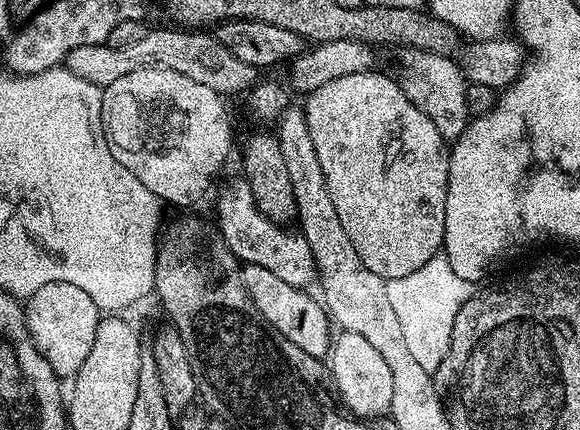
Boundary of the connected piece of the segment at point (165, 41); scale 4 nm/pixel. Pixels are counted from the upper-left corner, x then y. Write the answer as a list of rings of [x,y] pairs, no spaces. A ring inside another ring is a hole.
[[[179,26],[171,28],[152,27],[138,42],[129,46],[114,48],[106,44],[79,46],[67,56],[65,66],[77,78],[85,78],[85,82],[93,82],[106,86],[117,82],[117,78],[125,78],[125,74],[133,74],[142,68],[160,68],[173,70],[177,74],[185,74],[185,78],[193,78],[193,82],[201,82],[201,86],[209,86],[209,90],[220,96],[230,97],[230,92],[246,93],[257,83],[257,70],[237,58],[222,44],[216,35],[205,30],[184,30]]]

